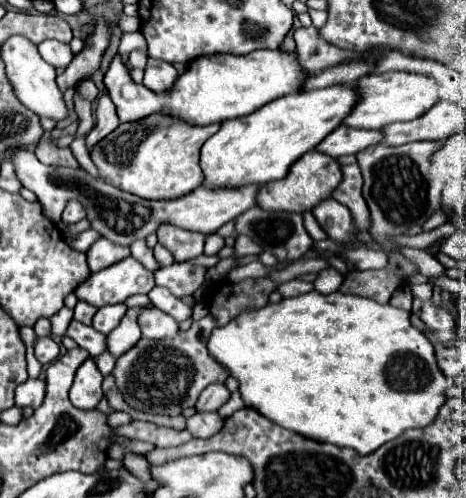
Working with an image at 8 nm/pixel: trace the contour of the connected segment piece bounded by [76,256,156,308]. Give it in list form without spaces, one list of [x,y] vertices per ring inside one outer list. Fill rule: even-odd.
[[[128,256],[122,262],[90,274],[90,278],[76,288],[76,294],[80,300],[100,308],[124,302],[134,294],[148,294],[154,286],[154,272],[146,270],[134,256]]]

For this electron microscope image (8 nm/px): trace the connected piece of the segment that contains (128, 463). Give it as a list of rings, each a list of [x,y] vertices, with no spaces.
[[[128,452],[126,456],[124,456],[124,466],[132,472],[132,474],[136,474],[138,478],[144,478],[144,480],[148,480],[148,470],[150,470],[150,464],[148,464],[148,460],[146,460],[146,456],[144,454],[134,454],[134,452]]]

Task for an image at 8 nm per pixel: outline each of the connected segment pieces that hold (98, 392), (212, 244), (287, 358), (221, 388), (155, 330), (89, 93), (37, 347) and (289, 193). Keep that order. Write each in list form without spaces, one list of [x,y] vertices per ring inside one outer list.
[[[88,358],[88,362],[84,362],[76,372],[74,384],[69,391],[70,402],[82,410],[96,408],[96,404],[104,396],[102,394],[102,380],[104,380],[104,376],[100,374],[100,370],[92,362],[92,358]]]
[[[208,234],[206,236],[206,246],[204,246],[204,254],[212,256],[216,254],[220,248],[224,248],[224,238],[218,234]]]
[[[312,290],[302,296],[282,298],[280,302],[266,304],[264,308],[258,308],[258,310],[244,310],[234,320],[230,320],[226,326],[212,330],[212,334],[208,338],[208,352],[216,362],[220,362],[224,368],[228,368],[230,376],[234,376],[238,380],[238,384],[240,384],[238,392],[242,394],[242,400],[246,406],[252,406],[256,412],[264,414],[272,422],[276,422],[296,434],[302,434],[302,436],[318,440],[318,442],[330,442],[330,444],[342,446],[342,448],[352,448],[358,454],[374,452],[382,444],[398,438],[408,428],[428,426],[436,418],[436,412],[440,410],[440,406],[446,402],[448,396],[444,394],[444,390],[450,386],[450,380],[444,378],[444,374],[436,366],[434,348],[432,348],[430,340],[410,324],[410,312],[394,308],[390,304],[378,304],[370,298],[348,296],[342,292],[324,296],[316,290]]]
[[[210,384],[196,402],[196,412],[218,412],[222,404],[228,402],[231,393],[224,384]]]
[[[156,306],[140,310],[138,322],[140,322],[142,336],[146,336],[146,338],[166,338],[166,336],[174,336],[178,332],[178,322],[172,316],[158,310]]]
[[[84,80],[80,86],[78,86],[78,90],[80,90],[80,94],[86,98],[86,100],[90,100],[90,102],[94,102],[96,98],[98,98],[98,88],[96,88],[96,84],[92,82],[92,80]]]
[[[50,336],[48,338],[38,338],[34,342],[34,354],[36,354],[40,364],[50,364],[50,362],[54,362],[58,358],[60,346]]]
[[[308,152],[304,154],[288,172],[286,178],[268,182],[258,192],[258,206],[264,210],[288,210],[288,212],[308,212],[318,202],[332,196],[332,190],[342,180],[342,166],[336,158],[324,154],[324,152]]]

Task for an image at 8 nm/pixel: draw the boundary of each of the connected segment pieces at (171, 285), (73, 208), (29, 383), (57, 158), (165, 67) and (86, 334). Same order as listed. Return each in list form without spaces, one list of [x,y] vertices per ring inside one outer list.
[[[174,262],[172,266],[160,268],[156,272],[156,284],[168,288],[174,296],[182,298],[182,296],[194,294],[204,284],[204,274],[206,274],[206,268],[202,266]]]
[[[68,202],[64,212],[62,212],[62,220],[66,224],[74,224],[74,222],[80,222],[82,218],[86,218],[84,206],[80,206],[80,202]]]
[[[28,378],[24,384],[20,384],[16,388],[16,406],[40,408],[44,402],[44,394],[46,394],[46,382],[40,378],[38,380]]]
[[[42,140],[36,148],[34,154],[40,162],[48,166],[66,166],[66,168],[82,168],[78,160],[74,158],[70,148],[60,148],[56,140]]]
[[[148,60],[146,74],[144,74],[144,86],[154,92],[168,92],[168,88],[174,86],[178,80],[178,72],[172,64],[164,60]]]
[[[72,320],[66,328],[66,336],[70,336],[80,348],[88,350],[92,358],[106,350],[106,336],[96,332],[92,326],[84,326],[82,322]]]

